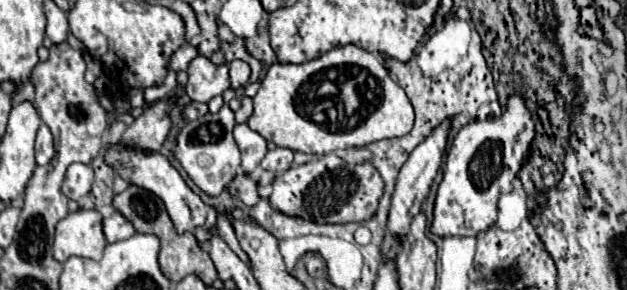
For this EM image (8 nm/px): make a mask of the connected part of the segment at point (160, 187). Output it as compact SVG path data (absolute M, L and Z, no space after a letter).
M114 144L106 154L106 164L110 164L114 168L116 176L120 176L124 180L132 180L136 186L146 188L146 190L154 192L158 198L162 198L178 234L194 232L196 228L206 224L208 206L200 200L200 196L196 196L188 188L184 178L178 174L178 170L170 164L170 160L166 156L162 156L162 154L128 154L128 150L120 150L120 144Z

